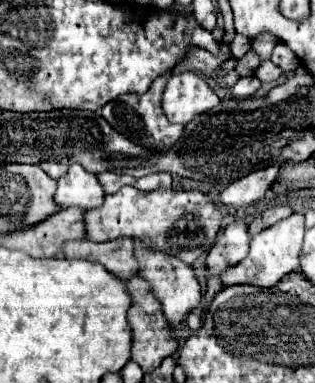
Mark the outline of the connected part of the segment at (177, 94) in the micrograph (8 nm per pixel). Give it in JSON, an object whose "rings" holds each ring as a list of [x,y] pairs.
{"rings":[[[181,72],[169,78],[163,92],[163,110],[171,122],[187,124],[219,104],[217,92],[197,72]]]}

